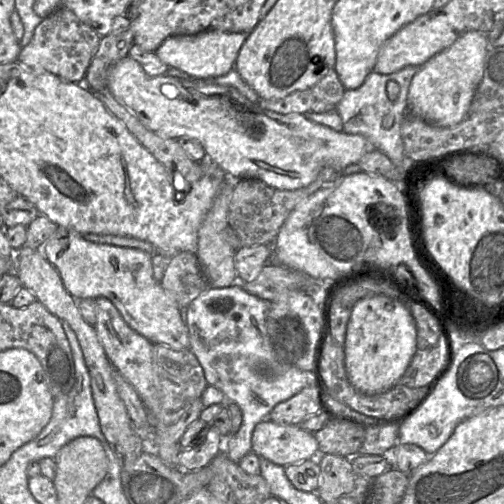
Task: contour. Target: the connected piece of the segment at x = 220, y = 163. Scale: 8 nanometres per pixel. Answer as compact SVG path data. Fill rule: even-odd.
M129 56L115 63L108 73L108 89L112 95L126 106L138 120L149 130L155 132L166 138L179 139L181 137L189 137L199 141L205 149L206 156L219 168L221 168L230 178L235 180L252 178L258 179L265 184L279 189L279 190L296 190L306 187L316 180L319 173L325 167L332 167L337 172L342 172L351 164L357 164L361 157L367 152L375 149L374 146L362 135L347 134L345 132L338 132L330 127L312 122L303 114L290 113L278 114L276 112L261 108L258 104L251 102L237 89L230 86L221 86L216 84L205 84L203 79L193 79L193 81L186 81L183 79L171 77L168 75L150 77L146 74L142 66Z

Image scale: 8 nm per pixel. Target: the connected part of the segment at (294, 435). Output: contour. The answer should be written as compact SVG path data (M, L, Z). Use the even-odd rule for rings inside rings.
M265 419L253 430L252 451L259 457L286 467L316 457L318 442L314 433L299 425L279 425Z

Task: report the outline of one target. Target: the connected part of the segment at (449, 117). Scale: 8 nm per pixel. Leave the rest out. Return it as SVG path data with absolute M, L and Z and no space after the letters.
M466 30L450 47L423 64L414 75L407 96L407 113L438 127L459 124L465 118L483 78L487 51L486 34Z

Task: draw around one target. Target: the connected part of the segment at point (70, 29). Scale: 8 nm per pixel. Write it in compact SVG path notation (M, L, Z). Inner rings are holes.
M60 7L36 27L31 41L21 49L18 62L33 71L45 71L70 83L83 84L101 37L71 10Z

